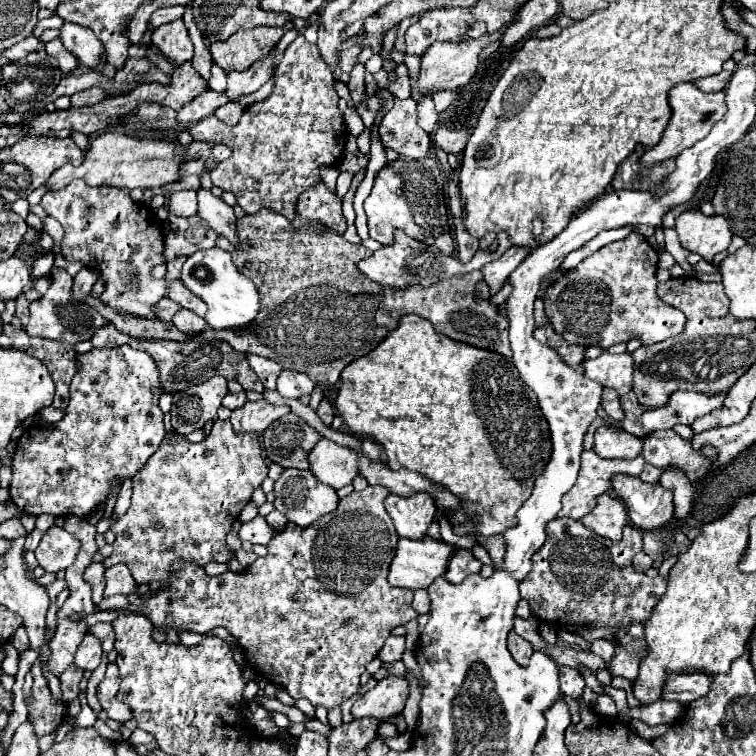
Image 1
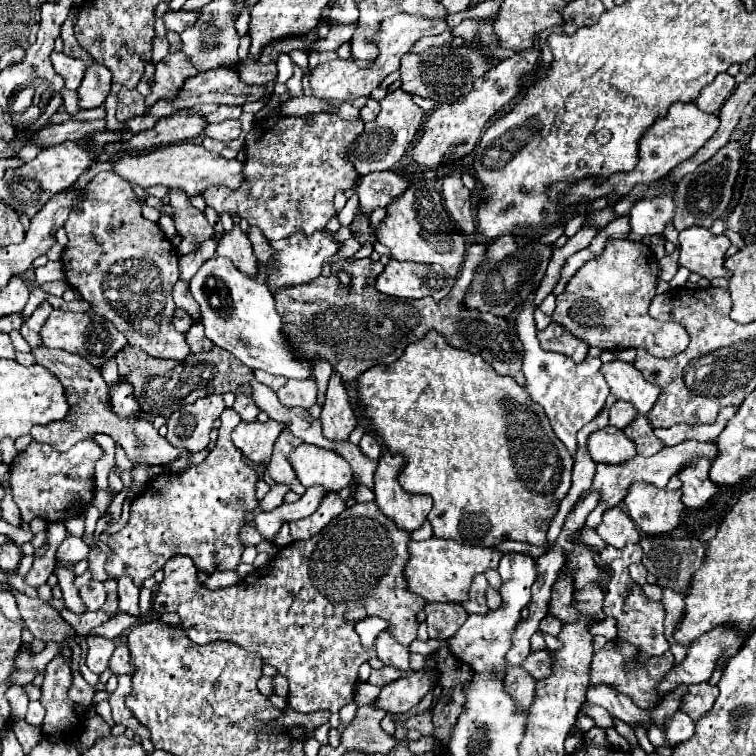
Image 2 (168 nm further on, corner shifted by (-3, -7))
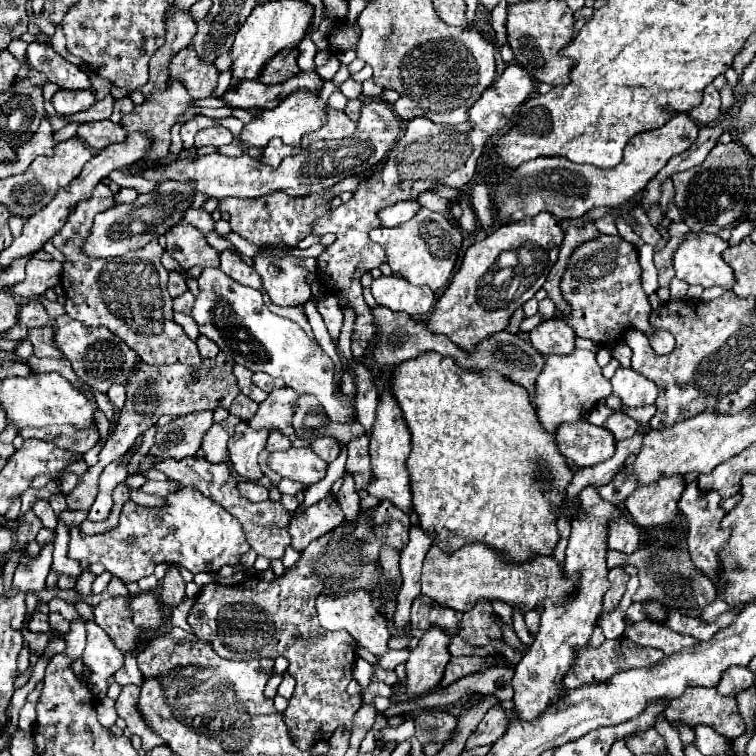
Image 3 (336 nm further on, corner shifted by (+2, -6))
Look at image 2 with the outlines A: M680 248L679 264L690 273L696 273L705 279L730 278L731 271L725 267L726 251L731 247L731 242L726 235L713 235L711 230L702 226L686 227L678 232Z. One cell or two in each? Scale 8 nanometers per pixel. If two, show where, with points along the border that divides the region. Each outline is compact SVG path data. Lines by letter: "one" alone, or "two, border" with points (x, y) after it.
A: one

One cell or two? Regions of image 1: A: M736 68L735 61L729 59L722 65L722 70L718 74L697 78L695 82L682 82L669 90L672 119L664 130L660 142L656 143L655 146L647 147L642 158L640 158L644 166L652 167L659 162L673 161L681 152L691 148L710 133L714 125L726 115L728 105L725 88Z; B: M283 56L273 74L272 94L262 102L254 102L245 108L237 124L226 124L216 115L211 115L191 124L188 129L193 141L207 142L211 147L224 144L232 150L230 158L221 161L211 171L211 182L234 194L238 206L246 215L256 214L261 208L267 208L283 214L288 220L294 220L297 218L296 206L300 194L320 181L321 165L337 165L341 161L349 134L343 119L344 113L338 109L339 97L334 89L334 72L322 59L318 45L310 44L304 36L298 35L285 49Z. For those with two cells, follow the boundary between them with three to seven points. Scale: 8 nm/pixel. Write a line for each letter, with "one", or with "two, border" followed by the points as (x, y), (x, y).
A: two, border (695, 82), (704, 91), (724, 90)
B: one

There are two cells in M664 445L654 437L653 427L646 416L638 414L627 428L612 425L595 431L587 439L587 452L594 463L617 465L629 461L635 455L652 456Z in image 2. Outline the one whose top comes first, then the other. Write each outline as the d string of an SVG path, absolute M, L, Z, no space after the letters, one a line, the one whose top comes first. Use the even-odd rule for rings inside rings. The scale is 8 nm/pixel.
M638 414L627 428L622 429L636 445L636 452L642 456L652 456L658 453L664 446L657 437L654 437L653 427L649 424L646 416Z
M612 425L589 435L587 452L594 463L603 465L617 465L638 455L635 443Z

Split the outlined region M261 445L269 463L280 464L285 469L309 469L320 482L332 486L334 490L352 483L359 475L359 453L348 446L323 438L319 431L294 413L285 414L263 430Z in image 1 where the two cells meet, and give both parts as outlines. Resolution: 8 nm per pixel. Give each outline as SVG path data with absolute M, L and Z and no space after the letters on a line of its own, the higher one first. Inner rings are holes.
M285 414L261 435L265 459L286 468L309 469L308 455L322 435L297 414Z
M322 437L308 455L309 470L324 484L339 490L359 475L359 453Z

